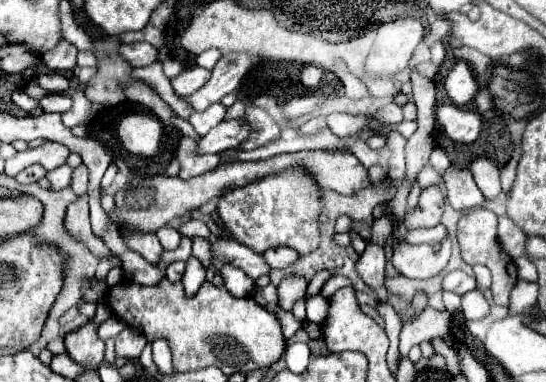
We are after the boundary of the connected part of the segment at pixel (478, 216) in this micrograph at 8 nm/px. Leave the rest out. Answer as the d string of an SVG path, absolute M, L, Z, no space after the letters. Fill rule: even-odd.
M482 209L480 213L478 211L470 212L464 215L457 225L457 240L461 251L461 256L465 263L469 265L485 265L491 269L493 273L493 287L491 287L491 293L493 293L493 301L497 305L503 305L507 307L509 305L509 293L511 289L515 287L515 283L519 281L517 277L517 267L511 263L511 259L503 253L503 247L499 243L499 237L497 237L497 217L494 213L487 209Z

